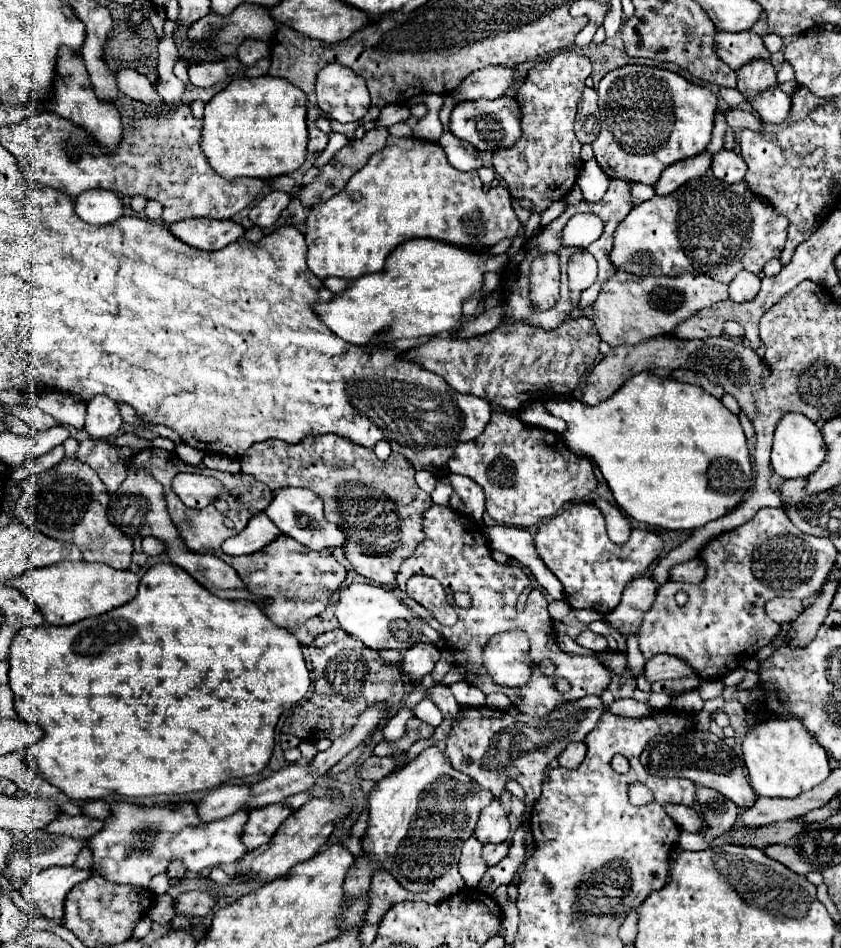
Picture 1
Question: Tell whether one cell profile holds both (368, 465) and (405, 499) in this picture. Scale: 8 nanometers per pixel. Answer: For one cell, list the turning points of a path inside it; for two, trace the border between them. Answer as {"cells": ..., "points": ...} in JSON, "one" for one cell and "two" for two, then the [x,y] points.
{"cells":"one","points":[[385,484]]}

